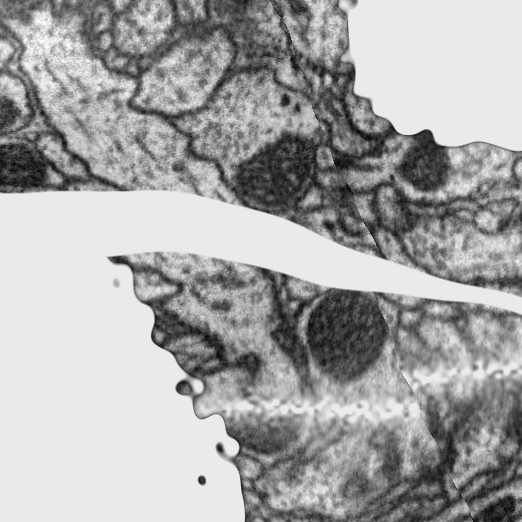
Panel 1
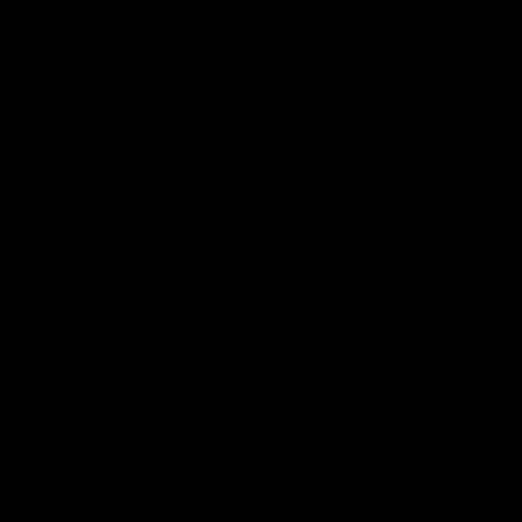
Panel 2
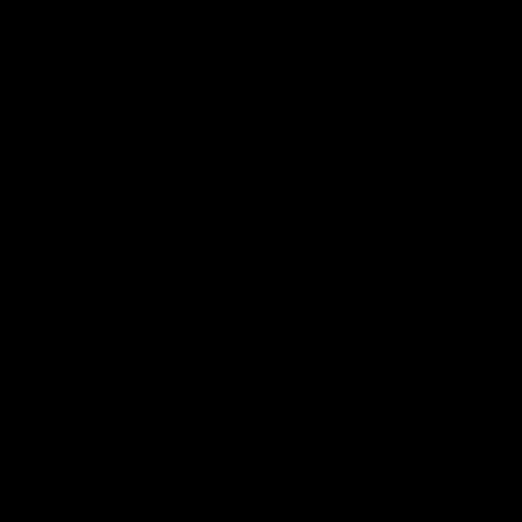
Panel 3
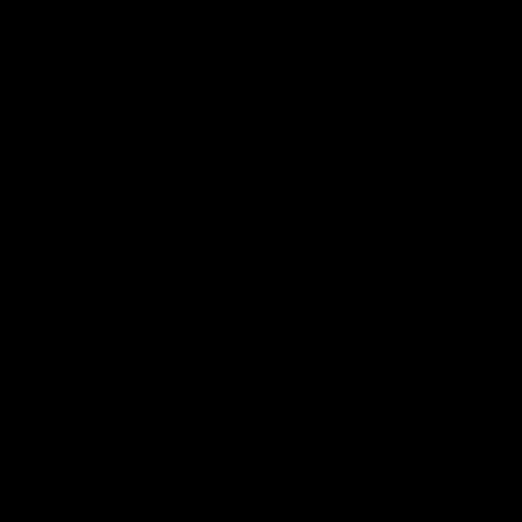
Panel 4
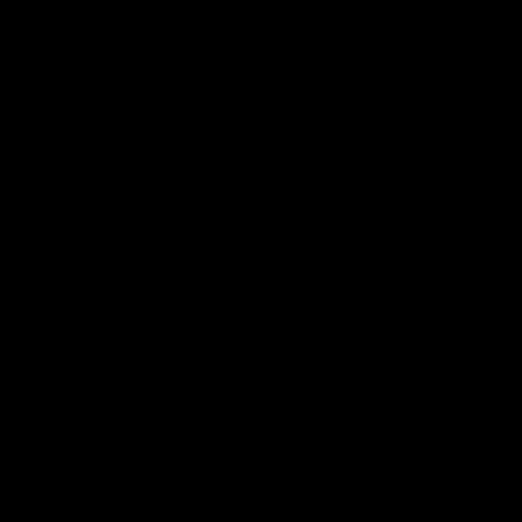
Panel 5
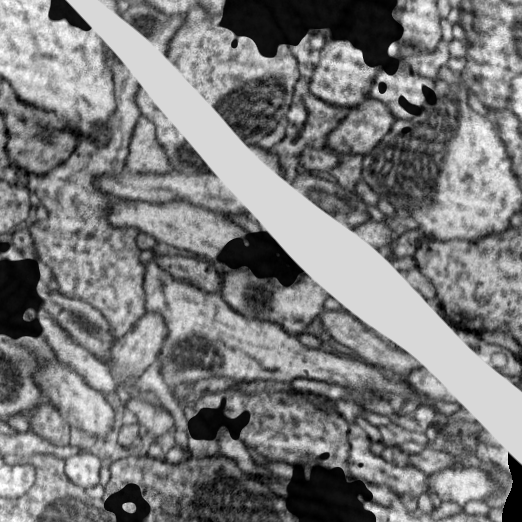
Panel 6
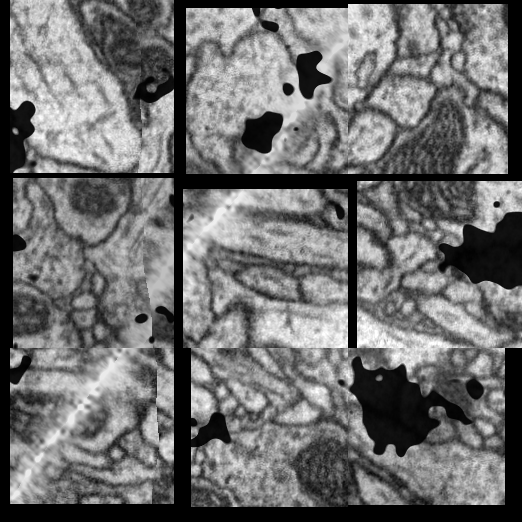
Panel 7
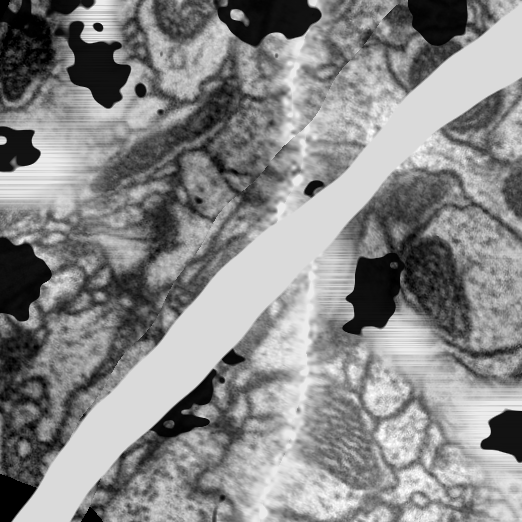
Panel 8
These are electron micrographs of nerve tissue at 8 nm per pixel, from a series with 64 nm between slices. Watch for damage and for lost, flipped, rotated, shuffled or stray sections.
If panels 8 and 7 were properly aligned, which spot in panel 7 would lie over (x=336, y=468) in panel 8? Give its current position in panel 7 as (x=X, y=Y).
(x=455, y=158)

